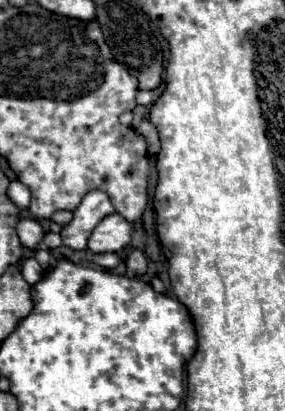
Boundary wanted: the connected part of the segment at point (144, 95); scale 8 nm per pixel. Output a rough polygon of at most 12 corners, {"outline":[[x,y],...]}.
{"outline":[[165,80],[154,90],[140,90],[137,104],[149,107],[165,90]]}

